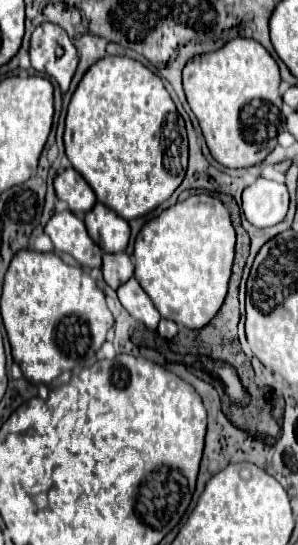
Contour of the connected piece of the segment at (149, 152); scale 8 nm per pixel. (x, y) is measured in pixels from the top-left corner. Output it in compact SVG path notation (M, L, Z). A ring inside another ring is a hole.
M106 56L98 60L80 80L66 116L64 130L66 156L92 186L98 202L116 210L126 220L146 216L168 200L174 190L182 184L188 166L188 138L182 116L164 88L160 76L148 70L144 64L126 56Z

